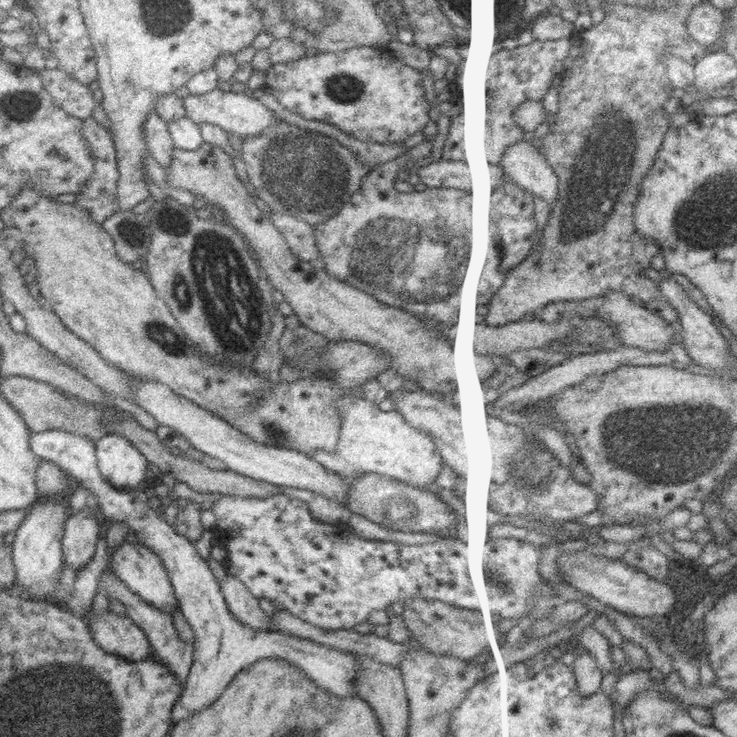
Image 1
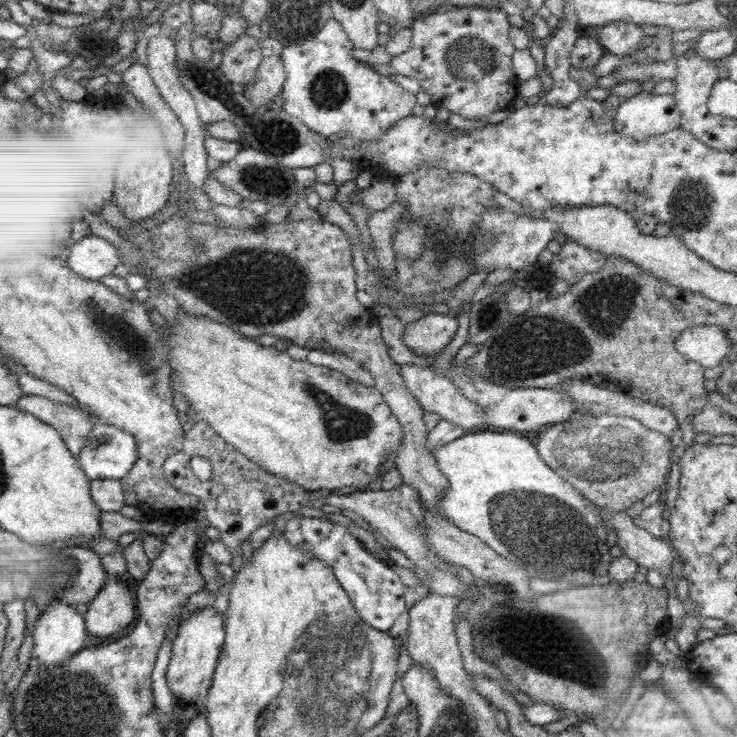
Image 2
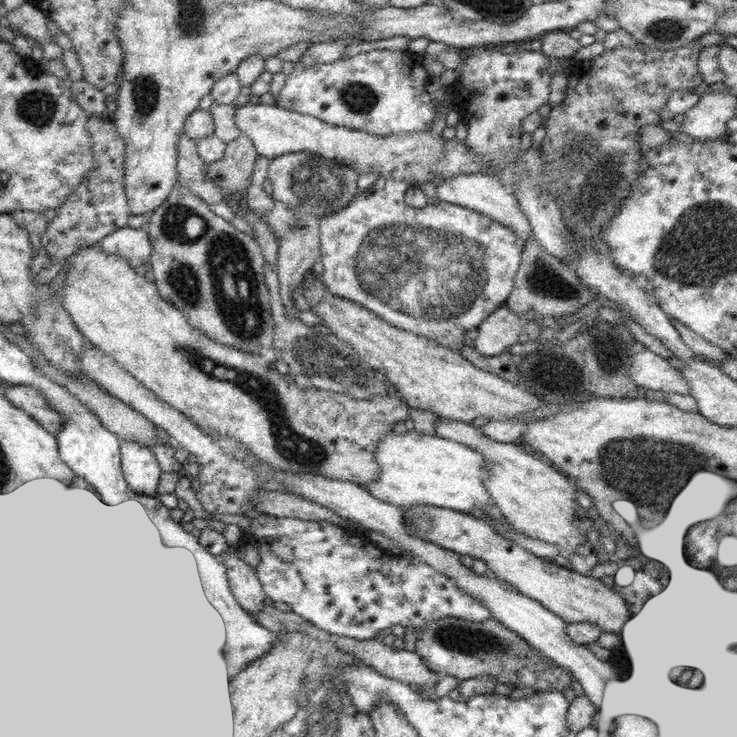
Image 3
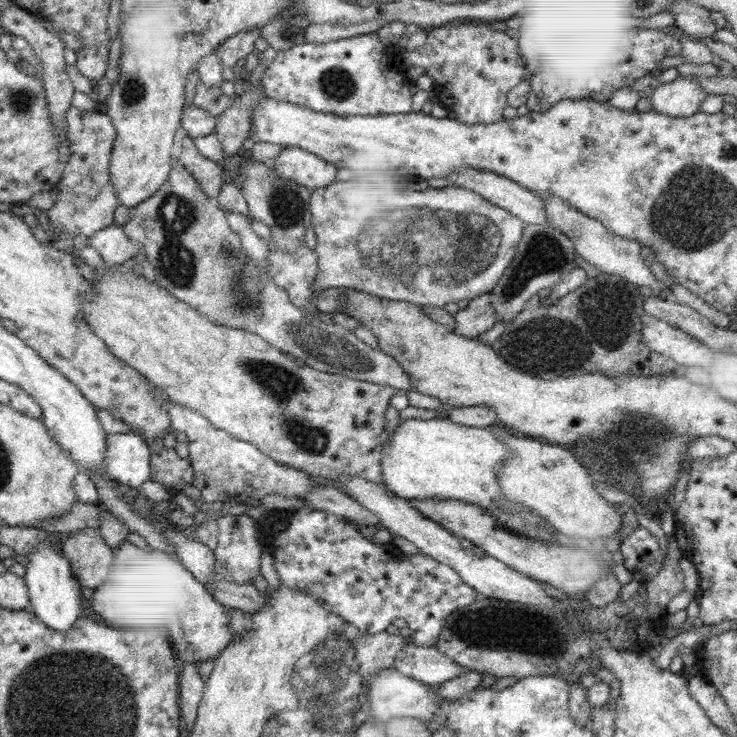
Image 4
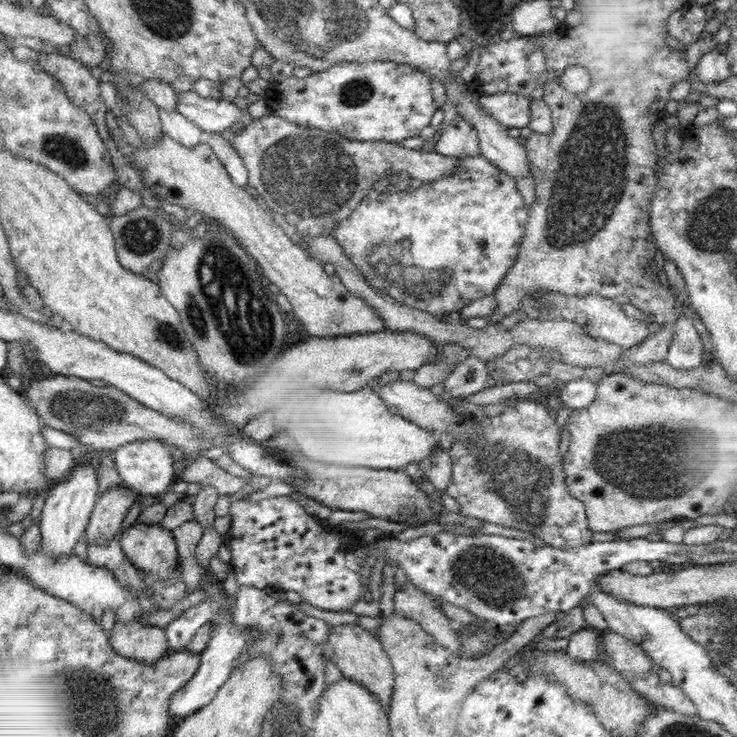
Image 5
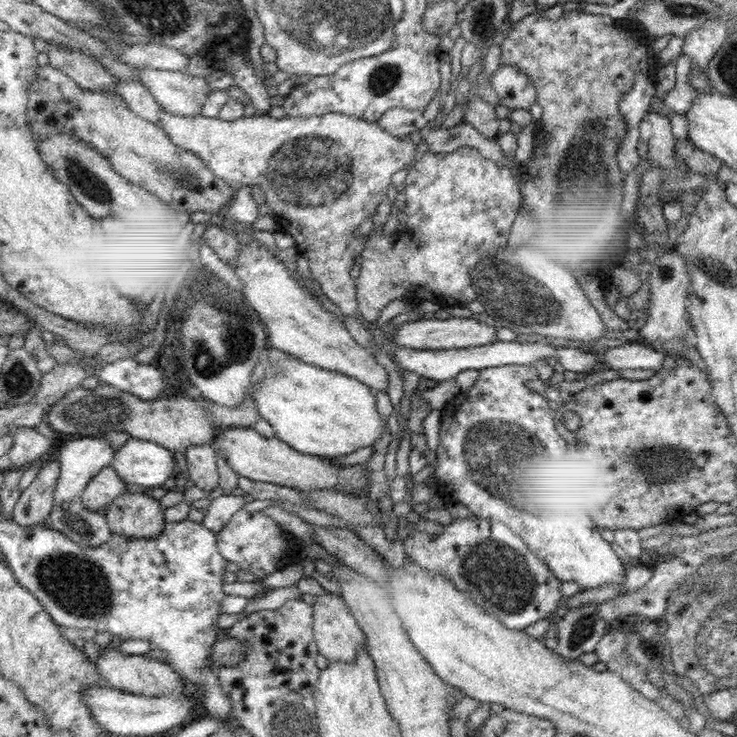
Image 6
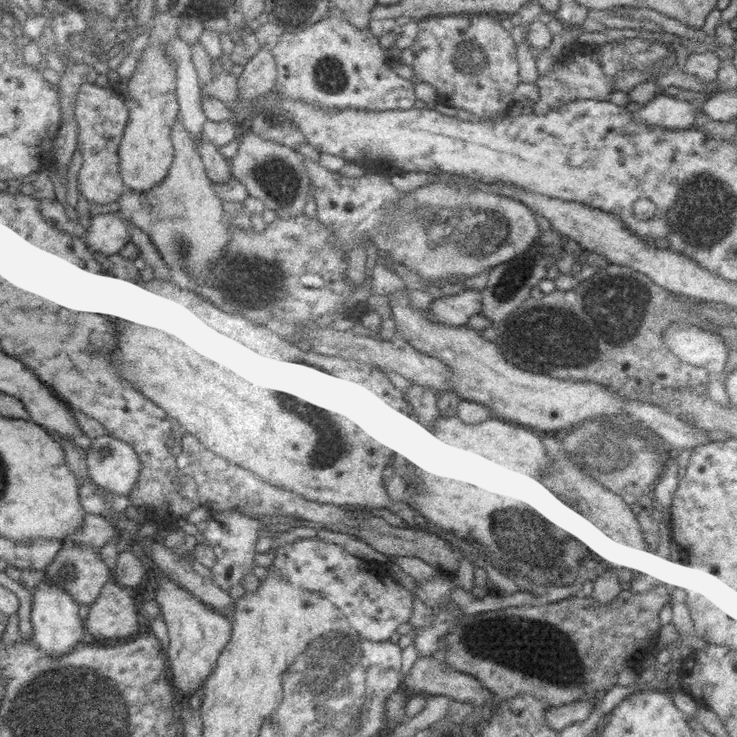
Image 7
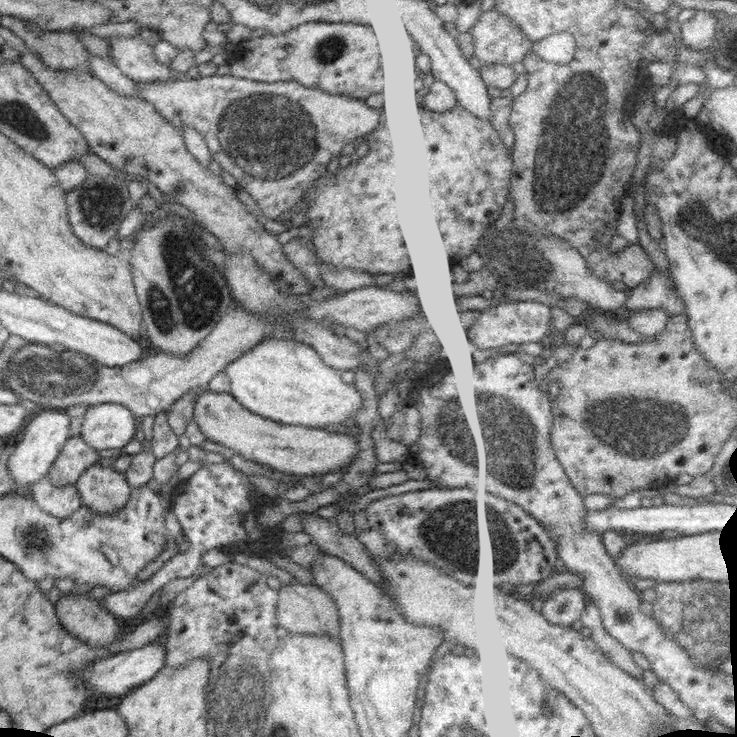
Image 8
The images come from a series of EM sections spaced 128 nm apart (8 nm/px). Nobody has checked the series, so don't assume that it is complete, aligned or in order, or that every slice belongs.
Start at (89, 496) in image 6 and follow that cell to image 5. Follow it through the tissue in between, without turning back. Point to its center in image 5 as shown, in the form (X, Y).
(106, 520)

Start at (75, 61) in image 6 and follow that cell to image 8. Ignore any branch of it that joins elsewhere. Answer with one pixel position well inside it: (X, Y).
(60, 51)

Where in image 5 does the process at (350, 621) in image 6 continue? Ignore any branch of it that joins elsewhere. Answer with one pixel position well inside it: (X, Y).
(357, 653)

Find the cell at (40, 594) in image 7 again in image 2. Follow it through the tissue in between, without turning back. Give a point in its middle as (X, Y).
(58, 633)

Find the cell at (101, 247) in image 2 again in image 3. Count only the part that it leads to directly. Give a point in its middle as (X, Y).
(132, 244)

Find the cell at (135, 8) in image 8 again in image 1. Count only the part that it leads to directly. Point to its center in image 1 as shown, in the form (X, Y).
(153, 31)

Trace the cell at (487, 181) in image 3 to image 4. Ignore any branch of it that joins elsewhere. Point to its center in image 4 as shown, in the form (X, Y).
(500, 191)

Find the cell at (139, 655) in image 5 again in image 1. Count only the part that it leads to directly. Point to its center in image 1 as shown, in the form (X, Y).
(117, 634)

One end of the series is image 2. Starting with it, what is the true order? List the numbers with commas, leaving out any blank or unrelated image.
2, 7, 4, 3, 1, 5, 8, 6

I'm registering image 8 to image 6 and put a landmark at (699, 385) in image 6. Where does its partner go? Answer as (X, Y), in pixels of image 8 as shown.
(685, 349)

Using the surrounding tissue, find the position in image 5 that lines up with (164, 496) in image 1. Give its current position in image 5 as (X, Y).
(184, 495)

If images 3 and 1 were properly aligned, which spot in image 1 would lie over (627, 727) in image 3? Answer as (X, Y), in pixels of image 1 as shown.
(631, 695)

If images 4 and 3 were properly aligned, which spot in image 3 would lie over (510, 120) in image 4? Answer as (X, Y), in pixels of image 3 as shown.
(526, 140)

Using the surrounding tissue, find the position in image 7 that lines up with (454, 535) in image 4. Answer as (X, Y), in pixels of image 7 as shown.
(455, 551)

